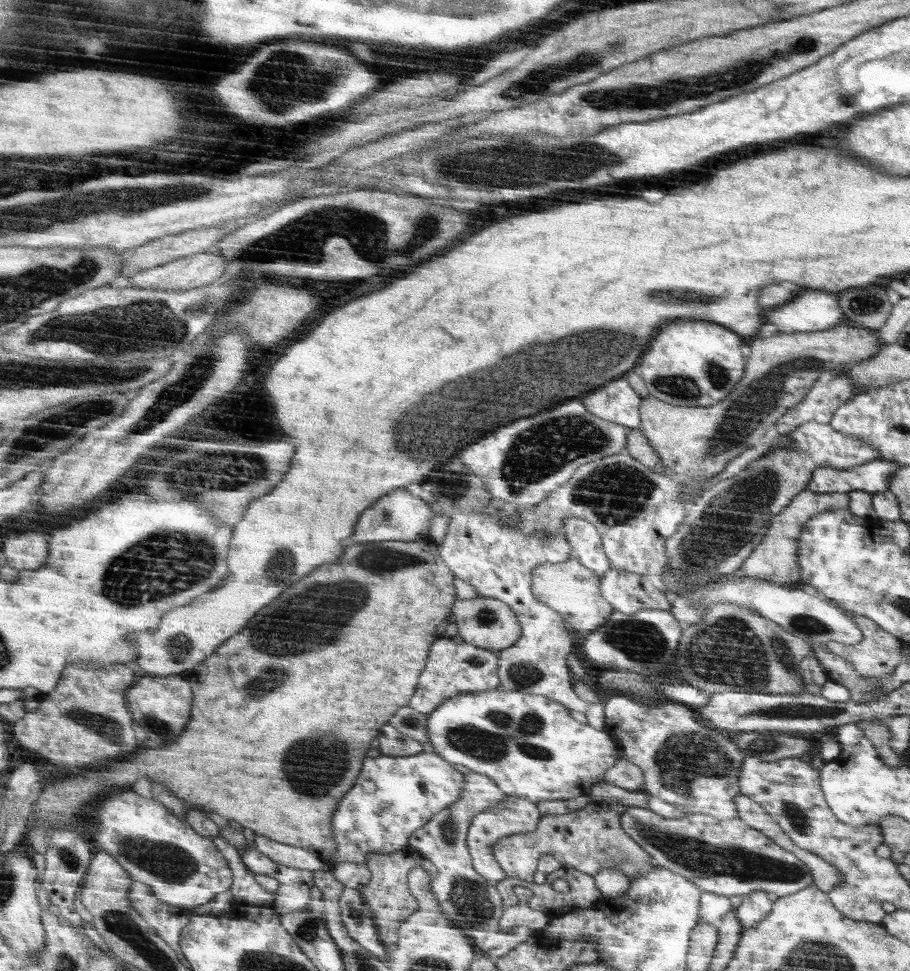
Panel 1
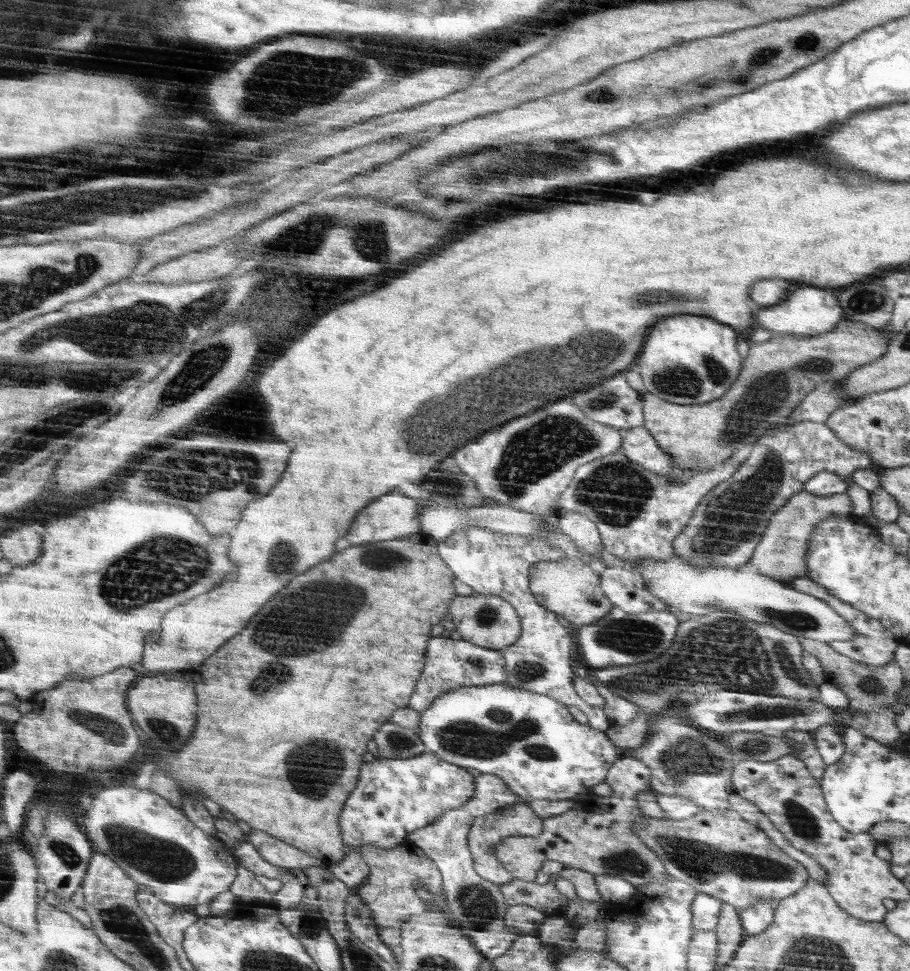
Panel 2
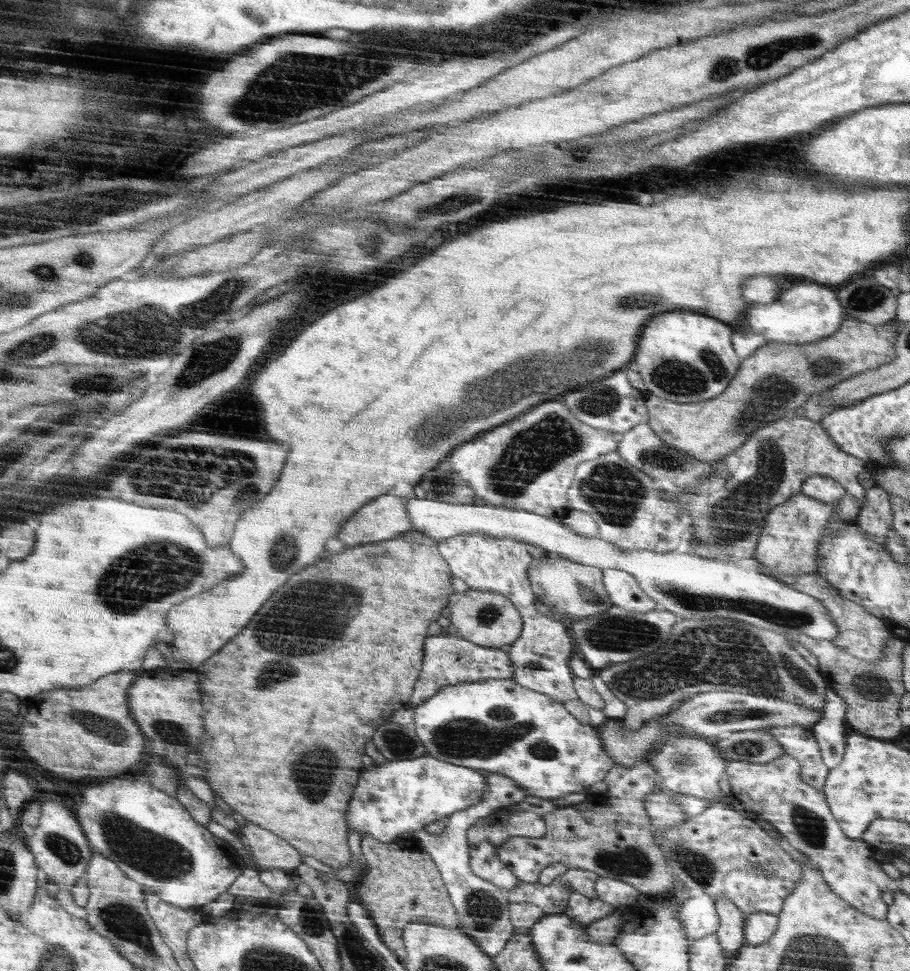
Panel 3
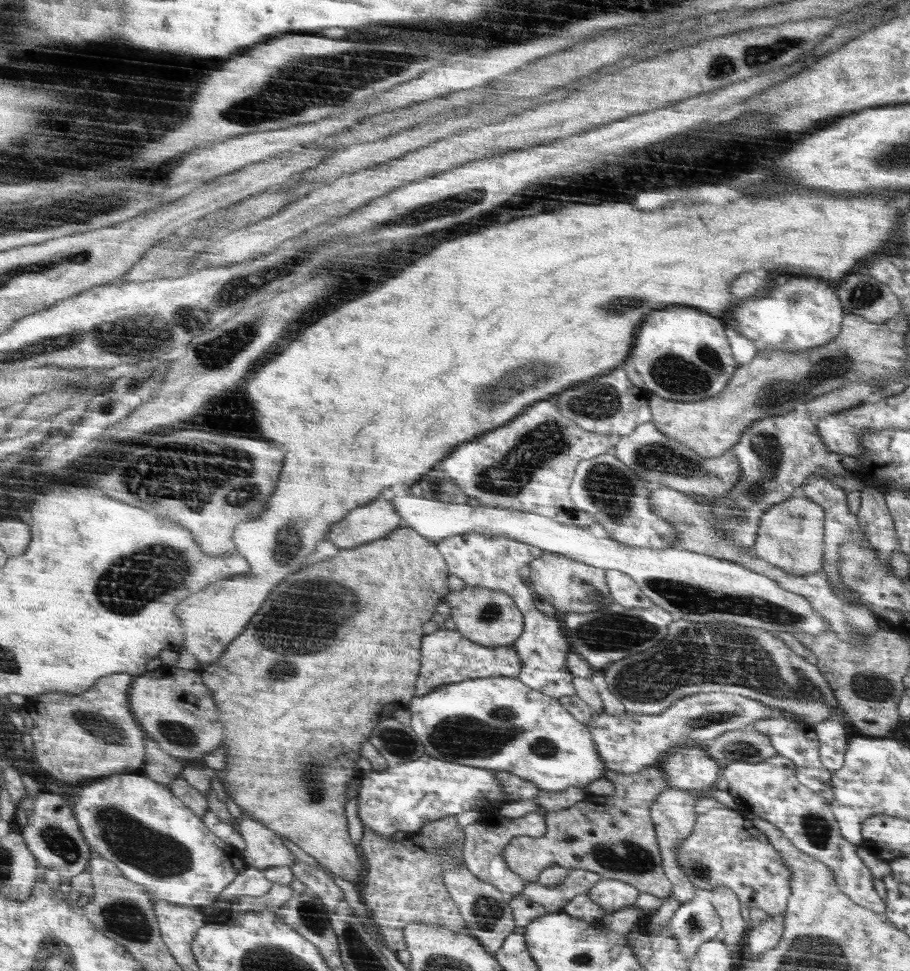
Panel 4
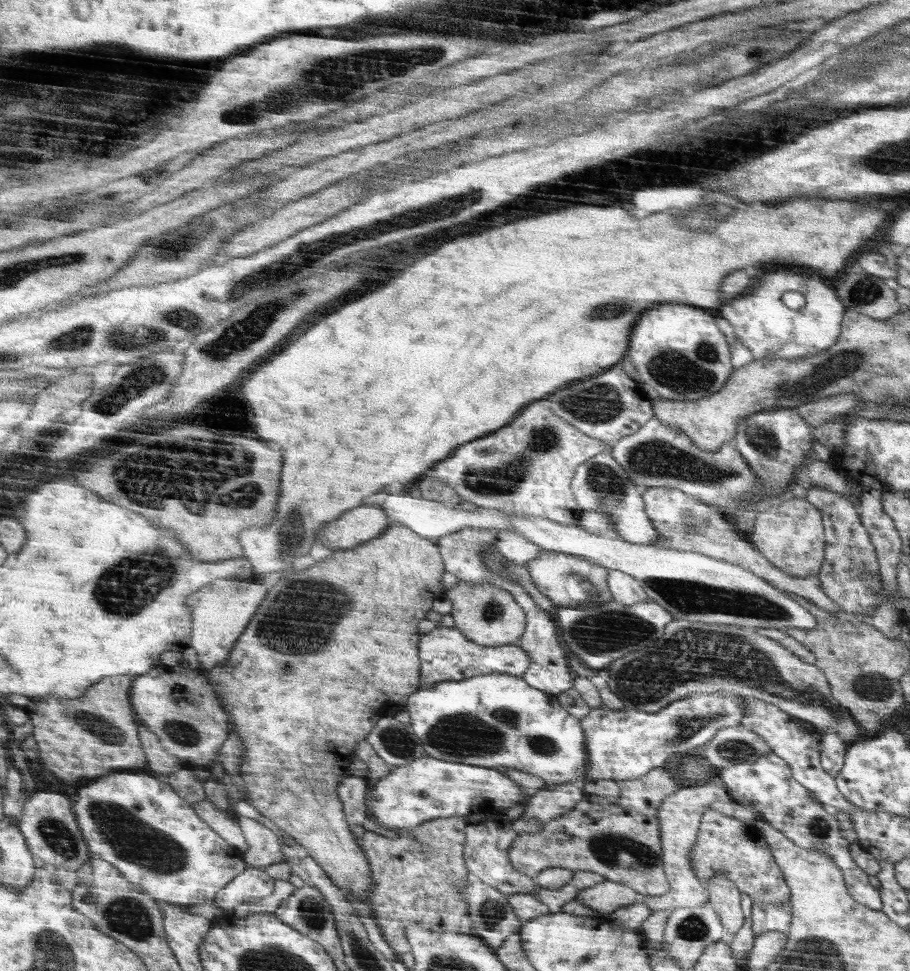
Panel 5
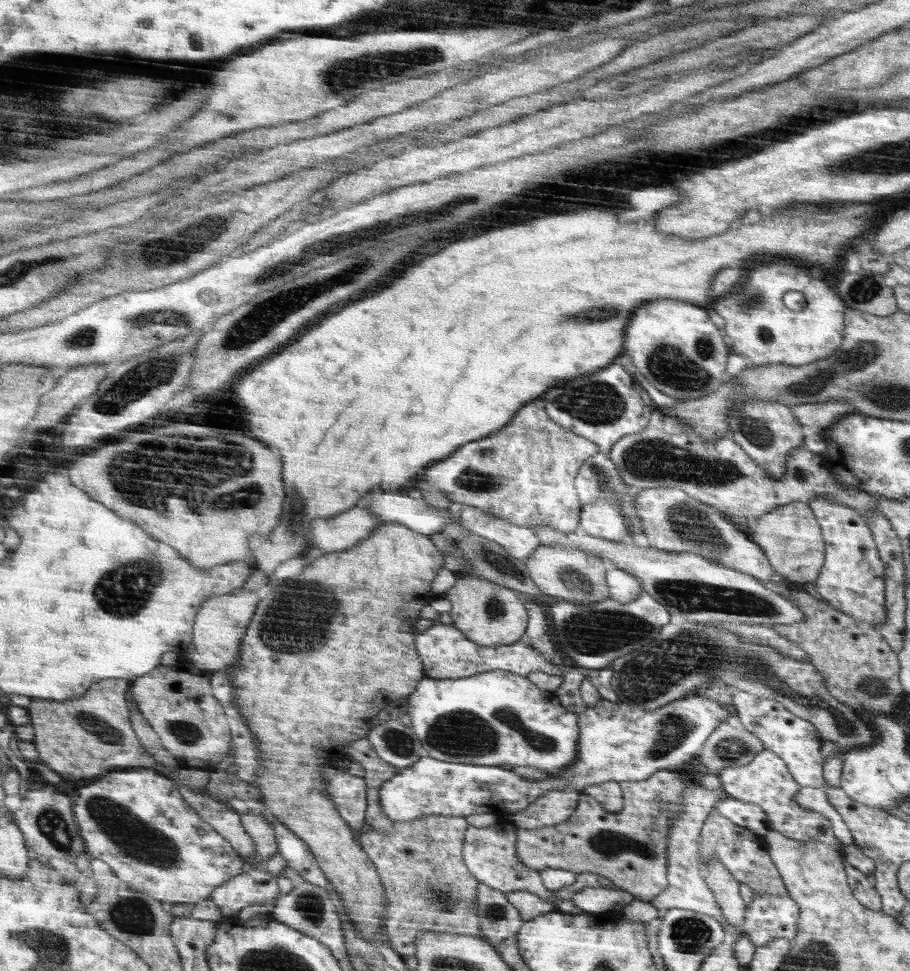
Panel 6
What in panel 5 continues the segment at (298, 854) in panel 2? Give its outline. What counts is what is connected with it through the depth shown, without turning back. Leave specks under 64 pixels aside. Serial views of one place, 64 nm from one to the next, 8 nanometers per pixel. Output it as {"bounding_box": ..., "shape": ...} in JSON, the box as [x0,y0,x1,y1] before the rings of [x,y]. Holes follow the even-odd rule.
{"bounding_box":[238,817,284,868],"shape":[[[238,817],[248,844],[248,850],[242,854],[247,866],[265,868],[284,861],[280,839],[272,830],[254,819]]]}

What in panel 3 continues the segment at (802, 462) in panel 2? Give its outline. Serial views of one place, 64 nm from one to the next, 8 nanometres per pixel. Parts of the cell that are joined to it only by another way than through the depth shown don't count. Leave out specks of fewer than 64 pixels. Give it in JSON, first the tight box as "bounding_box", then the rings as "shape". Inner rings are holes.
{"bounding_box":[689,416,872,563],"shape":[[[794,416],[790,421],[778,420],[763,425],[762,429],[748,436],[746,443],[742,444],[742,447],[737,449],[733,455],[739,457],[739,466],[726,483],[720,484],[717,491],[708,494],[706,507],[700,513],[698,520],[692,521],[692,528],[689,530],[691,552],[702,558],[737,563],[742,558],[752,557],[769,513],[800,493],[805,480],[810,477],[830,476],[834,481],[842,483],[848,489],[846,494],[858,498],[860,509],[866,500],[866,489],[859,483],[857,476],[868,472],[872,468],[872,463],[843,452],[838,443],[830,437],[830,433],[818,421],[809,420],[804,416]]]}

